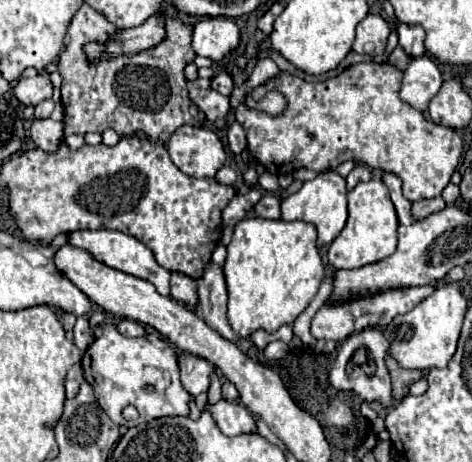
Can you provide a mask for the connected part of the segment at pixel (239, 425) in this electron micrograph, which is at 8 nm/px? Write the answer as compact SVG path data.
M218 400L216 404L206 402L204 410L212 414L214 422L218 424L218 428L226 436L256 432L252 414L248 414L248 410L244 406L240 406L240 404L234 404L234 402L228 402L228 400Z

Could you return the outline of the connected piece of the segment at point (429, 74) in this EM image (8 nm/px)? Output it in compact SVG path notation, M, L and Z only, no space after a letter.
M430 56L414 58L404 70L400 98L412 108L426 112L430 100L442 86L442 72Z

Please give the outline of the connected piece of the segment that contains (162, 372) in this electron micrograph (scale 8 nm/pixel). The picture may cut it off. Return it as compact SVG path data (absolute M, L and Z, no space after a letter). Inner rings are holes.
M104 324L102 336L88 346L82 368L100 408L112 422L132 428L162 416L188 416L190 394L180 384L178 360L174 360L174 356L172 346L156 330L150 330L142 338L126 338L118 332L116 324ZM128 404L134 404L140 412L140 418L134 422L122 418L122 408Z

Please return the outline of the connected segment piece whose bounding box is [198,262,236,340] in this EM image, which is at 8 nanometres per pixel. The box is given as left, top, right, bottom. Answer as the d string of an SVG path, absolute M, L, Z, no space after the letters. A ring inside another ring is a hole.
M208 264L204 268L204 274L198 278L198 296L200 296L200 310L204 322L216 330L222 338L234 340L236 332L230 328L228 318L226 318L226 304L228 304L228 294L226 294L226 280L222 274L222 268L216 264Z

